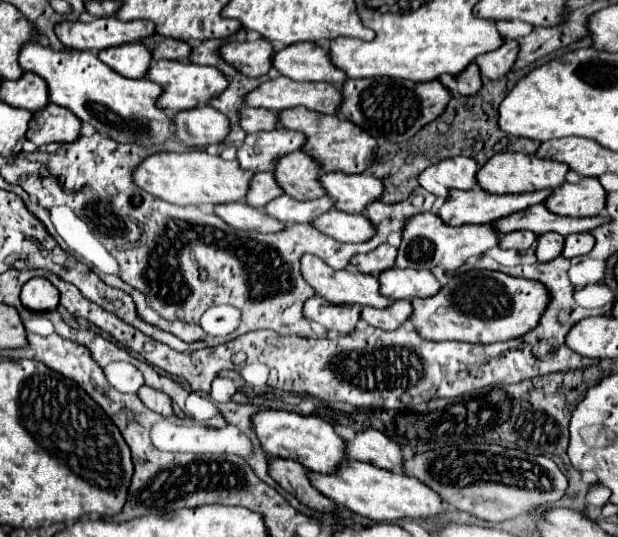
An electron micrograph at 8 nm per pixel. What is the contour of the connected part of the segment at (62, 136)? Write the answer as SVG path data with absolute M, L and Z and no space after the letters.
M47 105L41 113L35 113L33 125L29 127L29 141L37 147L49 143L73 143L81 135L81 121L57 105Z

